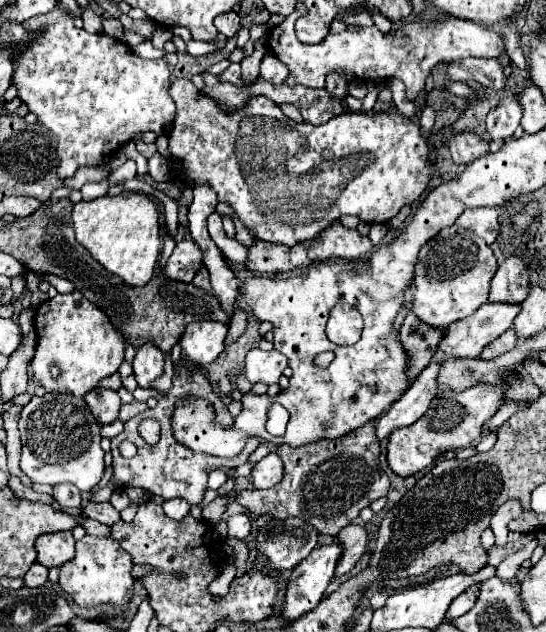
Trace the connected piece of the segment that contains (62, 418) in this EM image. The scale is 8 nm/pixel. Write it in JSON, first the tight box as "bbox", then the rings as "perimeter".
{"bbox":[19,392,105,492],"perimeter":[[[47,392],[45,396],[37,398],[33,396],[31,402],[23,408],[19,418],[19,430],[21,430],[21,442],[23,442],[23,456],[21,456],[21,470],[37,484],[61,484],[71,482],[81,492],[89,492],[99,484],[105,472],[103,462],[103,450],[99,446],[101,442],[101,426],[91,414],[89,406],[83,398],[75,398],[73,394],[61,394],[61,392]]]}

